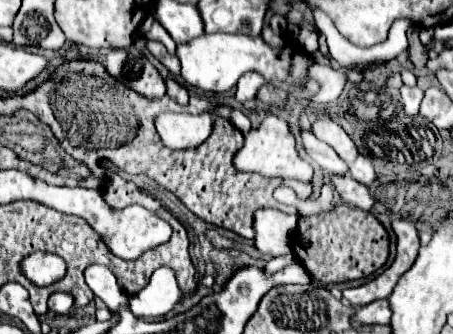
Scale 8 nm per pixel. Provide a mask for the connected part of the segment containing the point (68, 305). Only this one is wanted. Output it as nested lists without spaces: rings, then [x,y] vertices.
[[[54,292],[50,294],[48,298],[48,308],[56,314],[68,314],[72,310],[72,296],[68,294],[60,294],[60,292]]]

